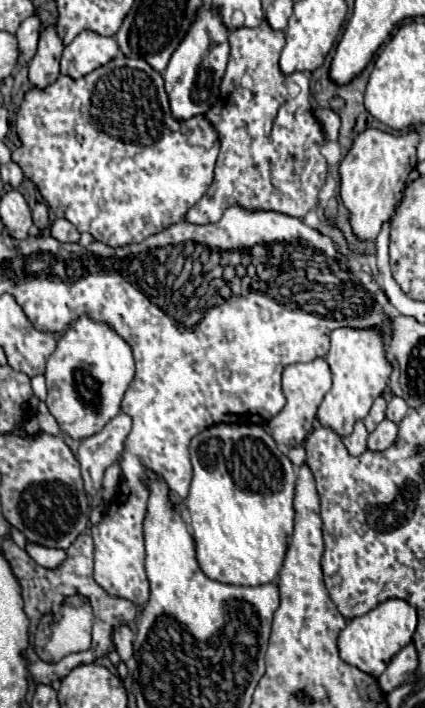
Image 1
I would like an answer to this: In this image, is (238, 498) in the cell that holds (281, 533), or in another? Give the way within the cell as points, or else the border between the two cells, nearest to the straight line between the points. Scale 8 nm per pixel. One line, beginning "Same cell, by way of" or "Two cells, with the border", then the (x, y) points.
Same cell, by way of (268, 526)

